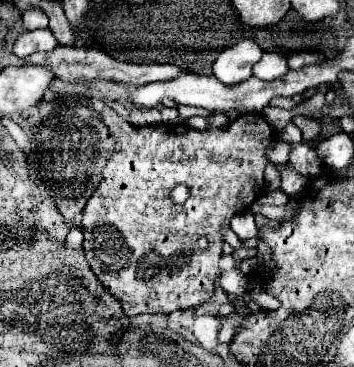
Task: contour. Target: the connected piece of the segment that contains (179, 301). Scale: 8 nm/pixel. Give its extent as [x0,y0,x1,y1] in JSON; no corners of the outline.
[80,106,276,317]

